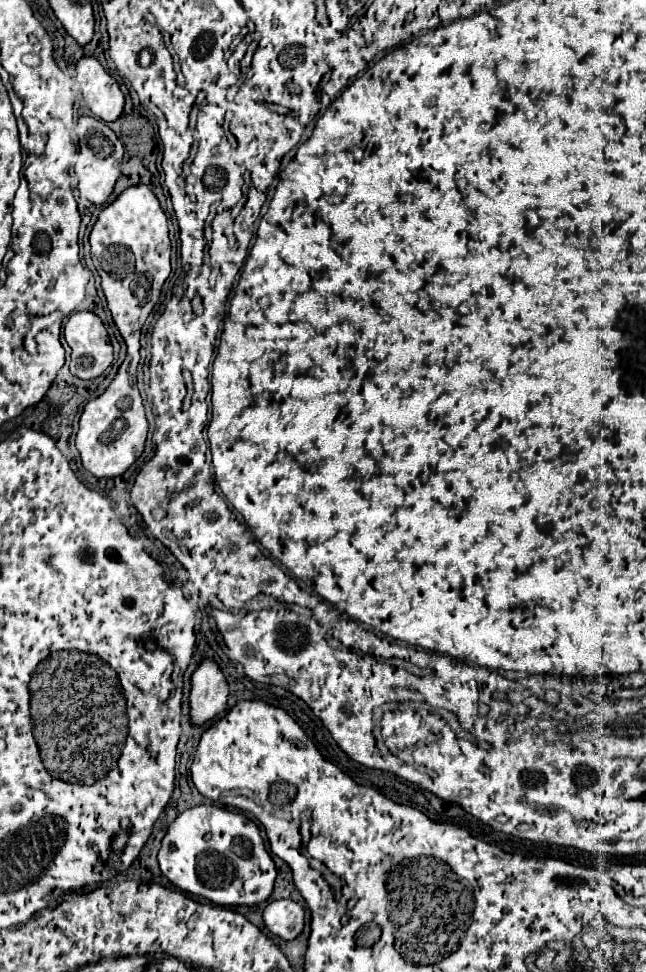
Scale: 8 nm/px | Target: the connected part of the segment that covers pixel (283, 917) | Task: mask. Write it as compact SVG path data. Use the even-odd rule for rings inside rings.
M273 900L263 910L265 926L283 940L293 940L303 930L305 912L293 900Z

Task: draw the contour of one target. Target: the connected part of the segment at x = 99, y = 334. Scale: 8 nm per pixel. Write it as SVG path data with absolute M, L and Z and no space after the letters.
M73 312L63 328L71 348L71 374L83 380L97 378L113 362L113 346L101 318L93 312Z

